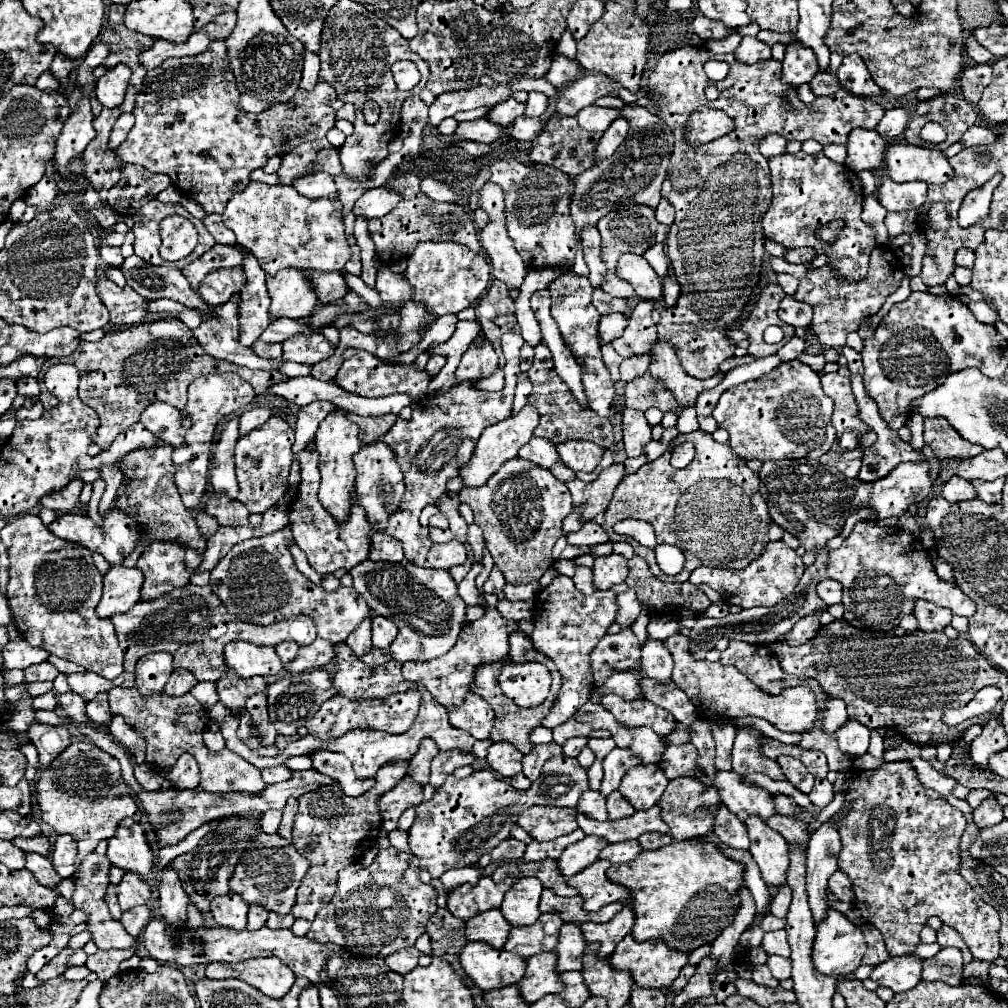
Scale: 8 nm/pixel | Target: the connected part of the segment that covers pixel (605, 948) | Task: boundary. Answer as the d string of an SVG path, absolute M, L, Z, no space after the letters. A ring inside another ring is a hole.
M626 904L610 922L606 922L606 924L586 922L580 926L580 930L582 930L582 936L586 938L586 942L598 942L600 944L598 958L608 958L614 952L616 944L626 934L630 934L632 924L634 924L634 912L632 912L632 906Z

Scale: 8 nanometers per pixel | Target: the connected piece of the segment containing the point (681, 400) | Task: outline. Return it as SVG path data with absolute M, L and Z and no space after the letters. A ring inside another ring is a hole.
M658 340L654 344L654 350L650 350L648 356L650 356L652 376L662 380L664 386L668 390L672 390L678 404L684 404L686 408L694 406L700 392L714 388L725 376L722 372L718 372L712 378L705 380L696 380L696 378L688 376L686 370L682 368L678 356L676 356L674 344L670 344L670 342Z

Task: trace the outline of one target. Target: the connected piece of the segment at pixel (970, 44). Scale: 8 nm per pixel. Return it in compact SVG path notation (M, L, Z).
M972 36L966 38L964 50L966 50L966 54L970 56L970 60L976 62L976 64L984 64L984 62L992 62L992 60L994 60L994 56L992 56L986 48L982 48Z

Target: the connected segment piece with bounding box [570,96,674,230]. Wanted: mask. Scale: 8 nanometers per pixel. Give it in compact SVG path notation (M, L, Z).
M616 96L598 98L598 102L594 104L596 106L610 104L614 108L624 110L624 118L628 118L630 122L630 132L626 140L618 146L618 150L610 158L606 158L606 162L592 164L584 174L580 174L574 180L570 212L572 220L576 220L578 230L582 230L588 224L596 226L602 214L608 214L610 210L616 210L626 204L646 204L650 208L656 208L660 202L660 186L666 178L666 168L674 146L672 130L660 116L650 114L646 108L628 106Z

